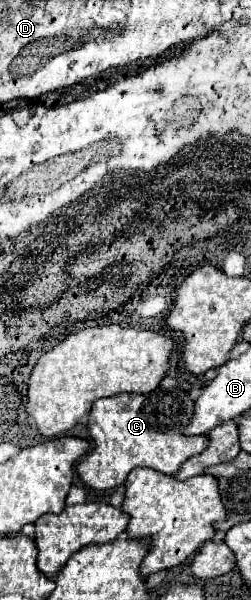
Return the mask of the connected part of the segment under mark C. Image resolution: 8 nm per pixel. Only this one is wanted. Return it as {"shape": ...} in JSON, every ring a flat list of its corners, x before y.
{"shape":[[155,389,145,395,121,393,97,399,89,413,89,433,93,449,79,461,77,471,85,485,93,489,115,489,135,467,149,467,175,475,179,465,201,453,209,445,207,435,185,435,183,429,193,419,195,401,179,389]]}

